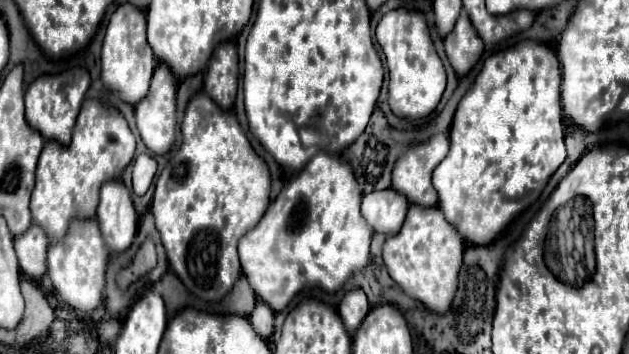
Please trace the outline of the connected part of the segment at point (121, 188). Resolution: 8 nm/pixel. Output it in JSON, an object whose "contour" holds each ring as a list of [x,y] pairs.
{"contour":[[[111,179],[101,187],[97,207],[101,233],[111,251],[125,251],[137,233],[137,211],[133,207],[129,189],[121,179]]]}

